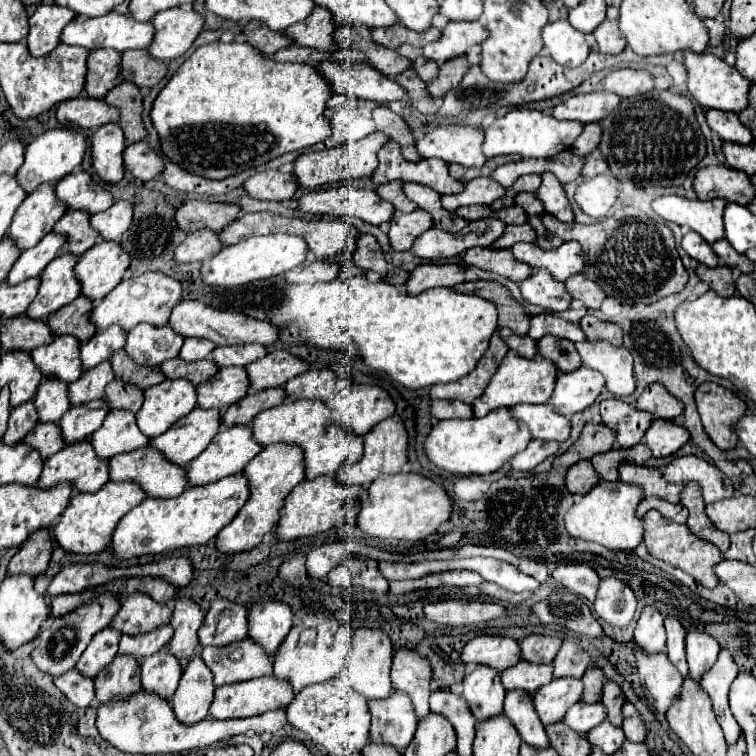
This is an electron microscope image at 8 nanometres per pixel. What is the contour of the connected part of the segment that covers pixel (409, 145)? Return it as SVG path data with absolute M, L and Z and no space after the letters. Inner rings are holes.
M379 105L373 111L373 119L377 123L377 131L387 133L393 141L399 141L401 149L403 149L403 157L407 161L419 161L423 159L417 149L415 149L415 137L413 131L409 129L409 125L403 121L403 117L399 117L397 113L393 113L389 107Z

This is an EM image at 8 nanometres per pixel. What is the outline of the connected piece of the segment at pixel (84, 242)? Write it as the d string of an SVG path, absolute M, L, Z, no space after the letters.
M73 209L73 211L65 213L55 223L53 231L67 235L65 251L69 251L73 255L83 255L87 249L91 249L97 243L99 233L91 227L89 217L91 217L89 211L77 211L77 209Z

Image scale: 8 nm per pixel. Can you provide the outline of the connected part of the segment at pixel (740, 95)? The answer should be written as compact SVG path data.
M685 53L685 65L689 73L689 93L703 105L711 109L723 109L739 113L749 105L749 87L751 81L731 65L727 65L723 59L711 55L711 53Z

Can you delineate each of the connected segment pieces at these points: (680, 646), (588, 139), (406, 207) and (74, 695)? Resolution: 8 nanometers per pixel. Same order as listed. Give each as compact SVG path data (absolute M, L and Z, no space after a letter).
M667 615L665 617L665 629L667 629L667 655L671 663L681 671L681 675L687 675L687 659L685 659L685 629L679 623L677 617Z
M587 123L583 133L577 137L575 145L571 147L571 151L587 157L593 149L597 149L599 141L601 141L601 127L599 127L599 123Z
M391 181L391 183L385 183L385 185L379 185L377 189L379 197L383 197L385 201L393 203L393 207L401 213L411 213L417 209L417 205L413 201L407 199L407 195L403 193L403 181Z
M69 669L63 675L55 677L55 687L61 689L65 693L65 697L85 709L95 701L95 685L91 677L85 677L83 673L79 673L77 669Z

